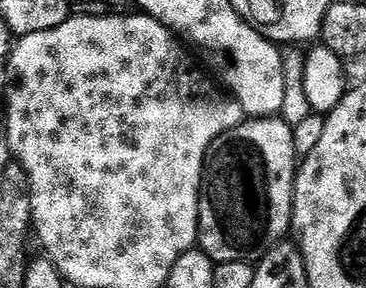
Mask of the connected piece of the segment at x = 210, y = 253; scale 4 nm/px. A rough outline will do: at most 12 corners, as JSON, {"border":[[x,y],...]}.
{"border":[[243,123],[203,163],[198,247],[258,262],[271,236],[271,168]]}

